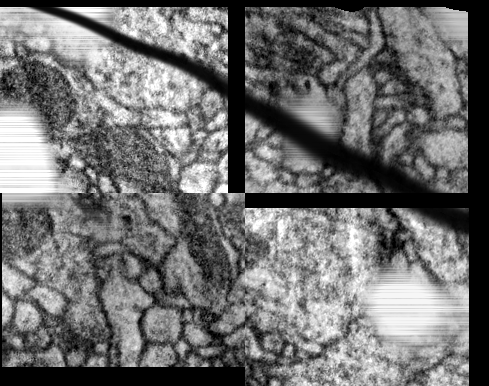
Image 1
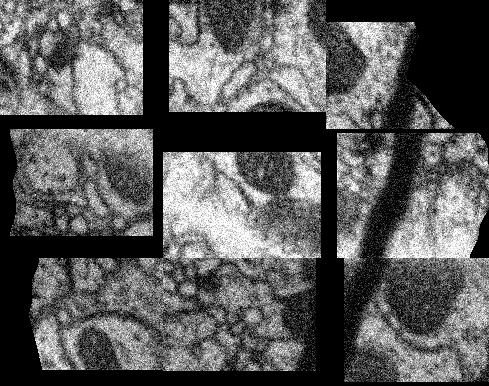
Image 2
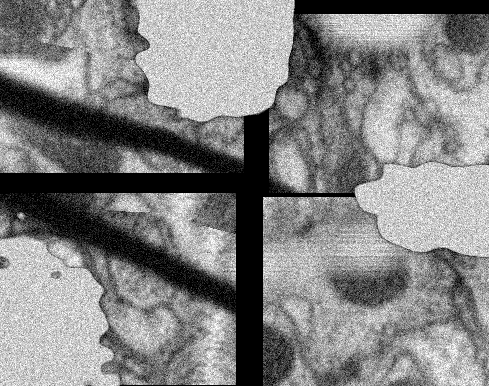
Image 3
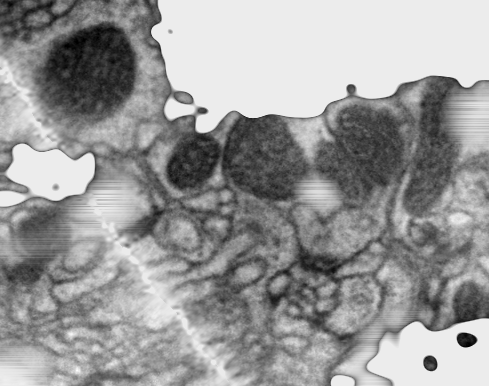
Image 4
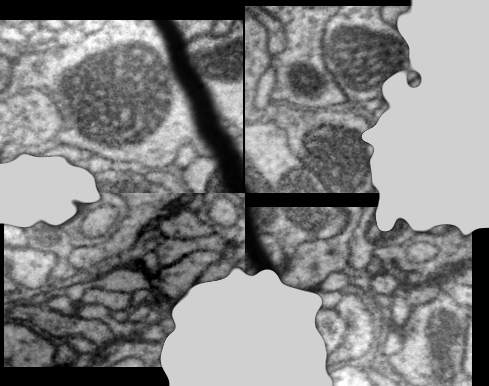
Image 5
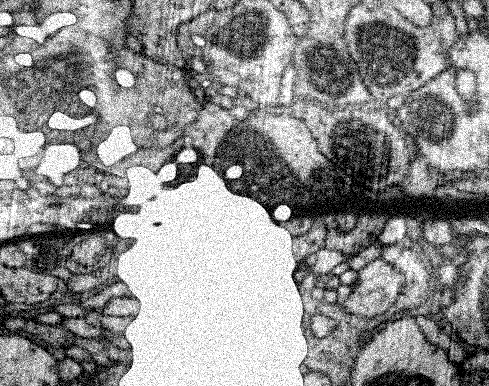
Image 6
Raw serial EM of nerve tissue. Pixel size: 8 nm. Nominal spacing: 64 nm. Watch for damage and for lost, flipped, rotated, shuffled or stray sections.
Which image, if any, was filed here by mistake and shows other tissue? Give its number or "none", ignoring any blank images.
1

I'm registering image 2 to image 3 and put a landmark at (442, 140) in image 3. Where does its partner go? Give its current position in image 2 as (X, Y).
(182, 94)

